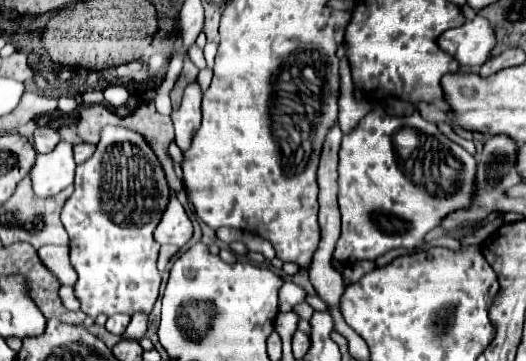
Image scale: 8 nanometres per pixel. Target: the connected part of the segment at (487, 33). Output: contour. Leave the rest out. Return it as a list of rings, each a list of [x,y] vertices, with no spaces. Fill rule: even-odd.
[[[477,16],[475,20],[465,22],[461,28],[443,32],[437,42],[445,52],[453,54],[461,66],[475,68],[491,56],[497,38],[491,22],[483,16]]]

